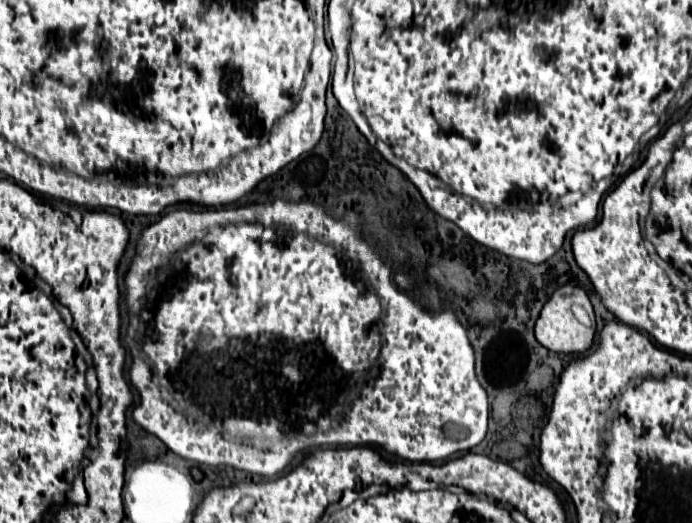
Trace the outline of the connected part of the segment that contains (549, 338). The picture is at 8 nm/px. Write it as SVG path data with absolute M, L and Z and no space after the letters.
M562 286L558 288L550 300L544 304L538 320L536 320L536 328L534 328L534 334L536 334L536 340L548 348L550 352L558 352L558 354L582 354L586 352L592 342L594 342L594 334L596 330L584 326L582 322L578 322L578 318L572 314L572 306L574 304L580 304L582 308L586 308L588 312L592 312L592 304L586 296L586 292L582 288L576 288L576 286Z

